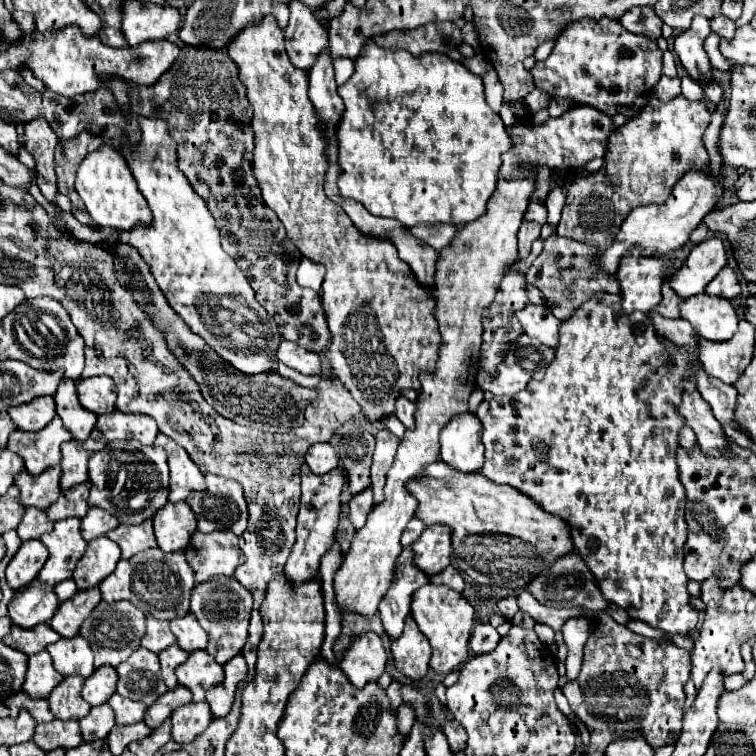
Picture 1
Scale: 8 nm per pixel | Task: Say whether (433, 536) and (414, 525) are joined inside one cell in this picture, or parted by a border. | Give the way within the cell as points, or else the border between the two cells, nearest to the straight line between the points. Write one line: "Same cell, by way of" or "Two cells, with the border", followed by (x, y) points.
Two cells, with the border (411, 546), (411, 544), (414, 541), (416, 541), (416, 539), (418, 539), (418, 537), (420, 537), (420, 535), (424, 532), (425, 526)

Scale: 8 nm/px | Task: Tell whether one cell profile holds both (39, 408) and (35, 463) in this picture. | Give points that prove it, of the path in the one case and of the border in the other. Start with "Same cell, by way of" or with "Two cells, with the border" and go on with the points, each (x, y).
Two cells, with the border (17, 430), (27, 432), (41, 431), (57, 416)

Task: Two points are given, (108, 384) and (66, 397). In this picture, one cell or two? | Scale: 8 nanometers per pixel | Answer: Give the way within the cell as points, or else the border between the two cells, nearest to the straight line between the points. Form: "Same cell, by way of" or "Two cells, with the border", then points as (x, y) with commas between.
Two cells, with the border (76, 382), (77, 394), (80, 403), (88, 411), (91, 411), (93, 414), (96, 414), (97, 416)

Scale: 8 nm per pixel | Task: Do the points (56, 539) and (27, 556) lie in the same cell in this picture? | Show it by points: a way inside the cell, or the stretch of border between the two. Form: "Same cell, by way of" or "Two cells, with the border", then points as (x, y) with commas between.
Two cells, with the border (38, 578), (38, 573), (40, 572), (40, 569), (42, 569), (44, 563), (46, 563), (49, 557), (48, 548), (40, 540)

